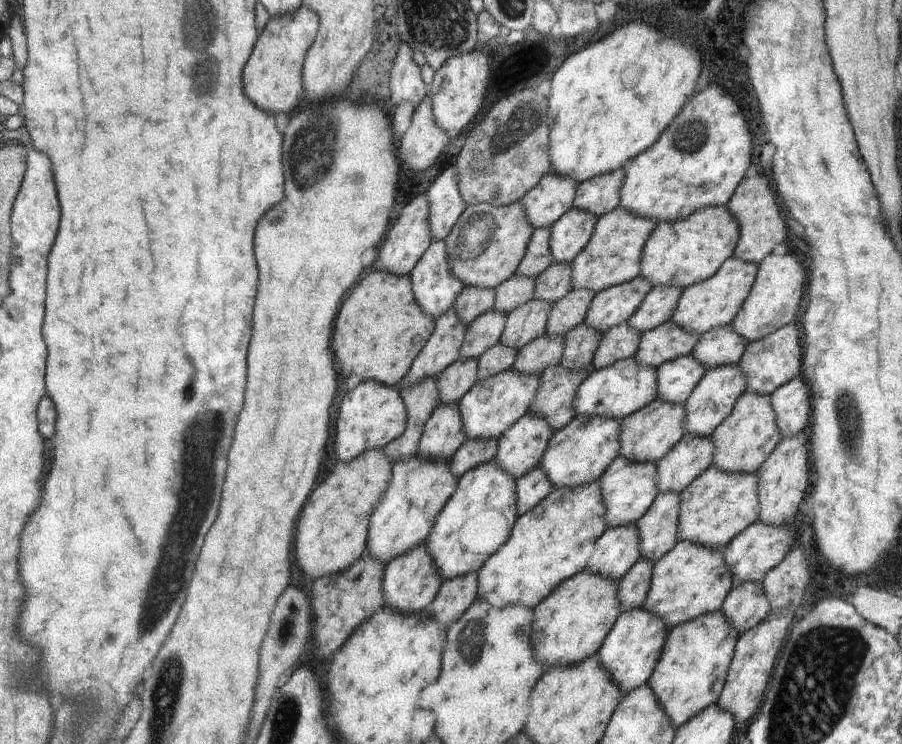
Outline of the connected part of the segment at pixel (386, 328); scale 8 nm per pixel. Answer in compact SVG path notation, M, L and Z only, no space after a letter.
M370 272L352 290L348 302L344 302L344 310L340 310L332 350L336 350L336 360L344 374L395 388L407 377L434 331L435 319L419 306L409 276Z

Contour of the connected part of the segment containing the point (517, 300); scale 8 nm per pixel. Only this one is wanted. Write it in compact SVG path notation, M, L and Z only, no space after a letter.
M517 272L504 280L500 286L495 289L495 304L493 309L496 312L508 314L512 310L519 308L522 304L529 302L534 295L535 278L526 278L520 276Z

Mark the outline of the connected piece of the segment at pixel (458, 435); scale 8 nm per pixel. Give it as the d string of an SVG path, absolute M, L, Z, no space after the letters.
M441 404L423 430L416 456L430 462L449 462L467 441L457 404Z

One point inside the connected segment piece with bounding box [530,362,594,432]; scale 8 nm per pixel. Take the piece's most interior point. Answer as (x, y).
(555, 400)

